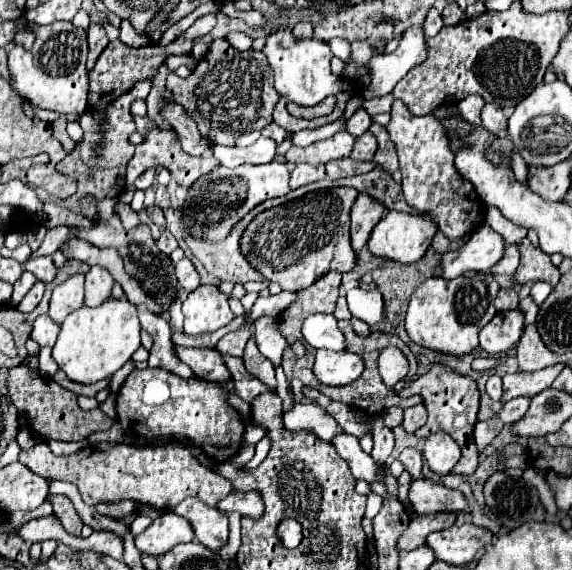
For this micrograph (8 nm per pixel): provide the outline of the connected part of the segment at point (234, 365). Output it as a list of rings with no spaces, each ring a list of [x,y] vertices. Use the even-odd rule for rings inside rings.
[[[223,356],[223,362],[227,366],[227,370],[231,372],[231,378],[235,382],[235,390],[239,397],[247,403],[251,403],[251,400],[255,396],[259,396],[268,391],[267,386],[263,386],[257,378],[253,378],[247,370],[245,370],[245,364],[241,358],[233,358],[233,356]]]

